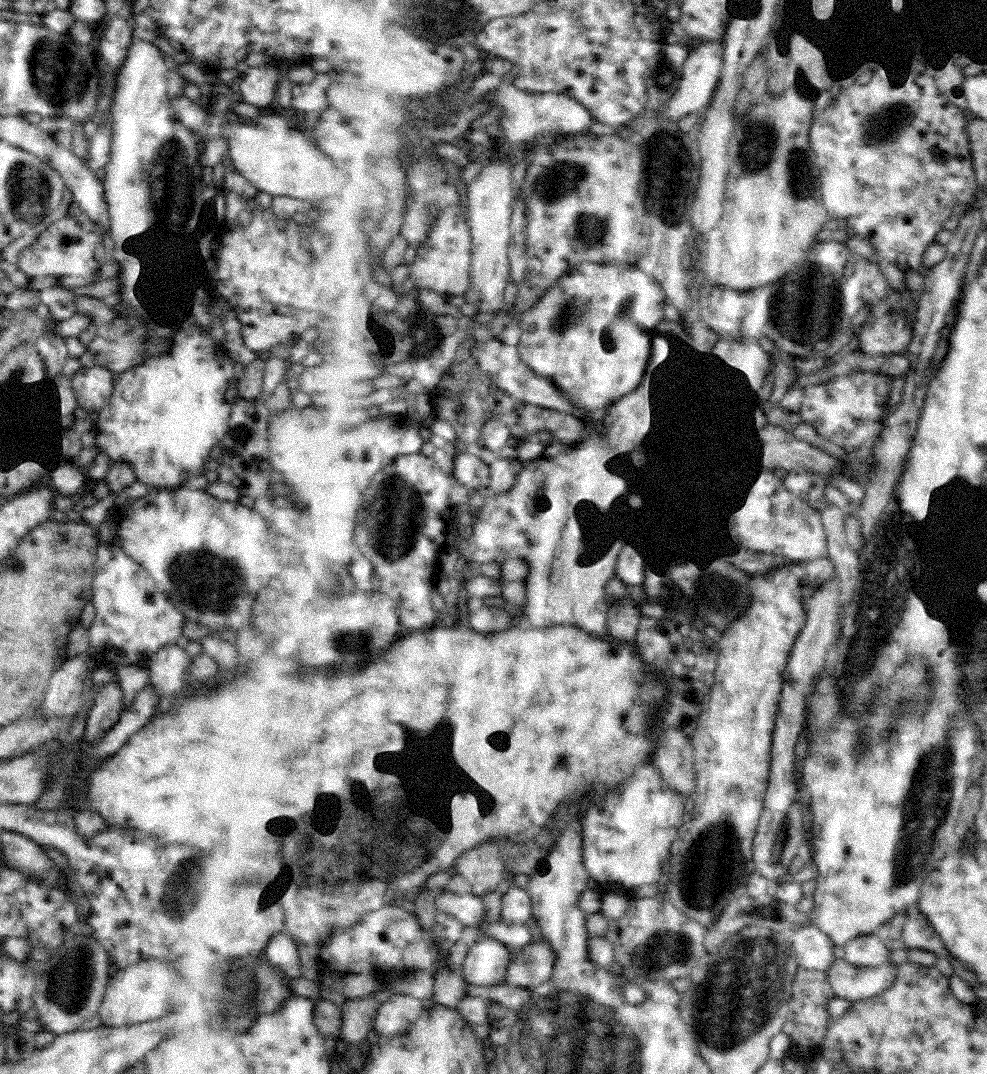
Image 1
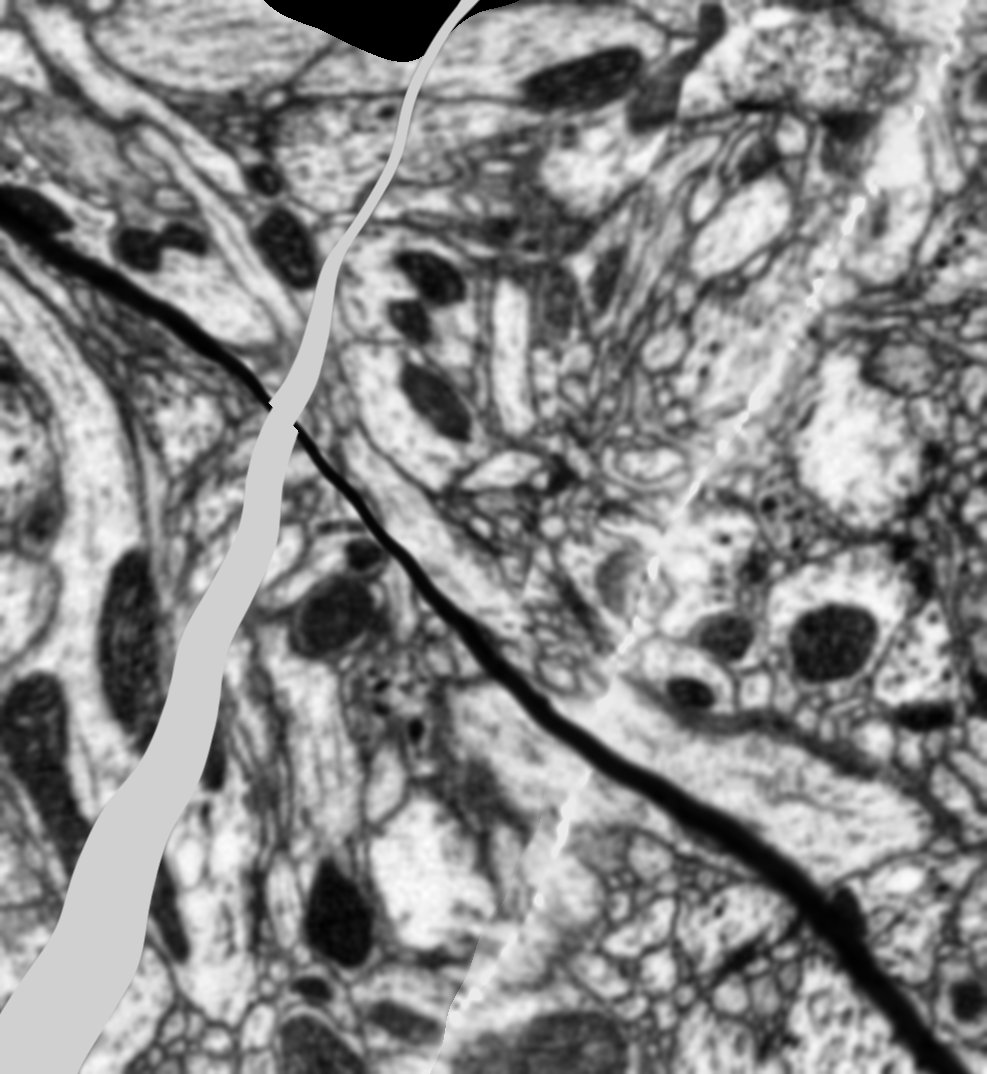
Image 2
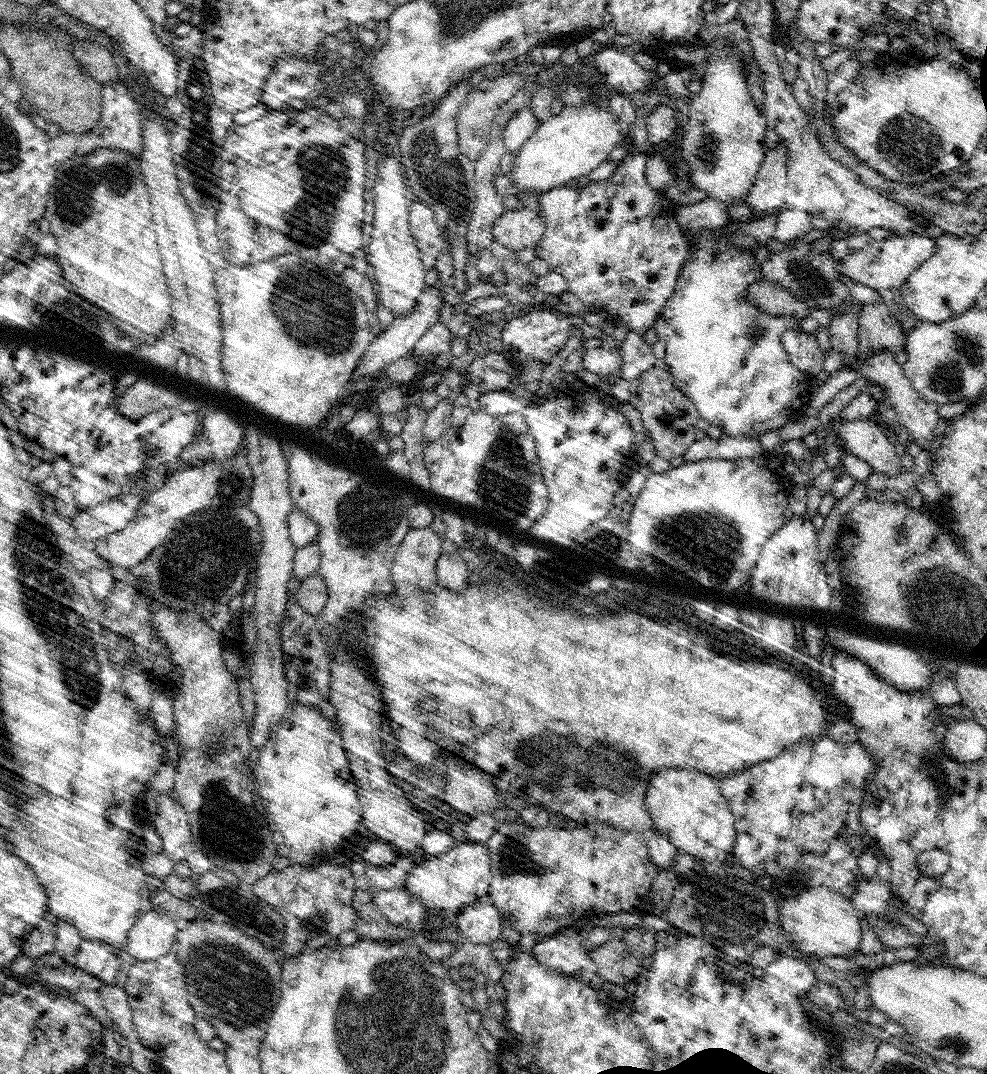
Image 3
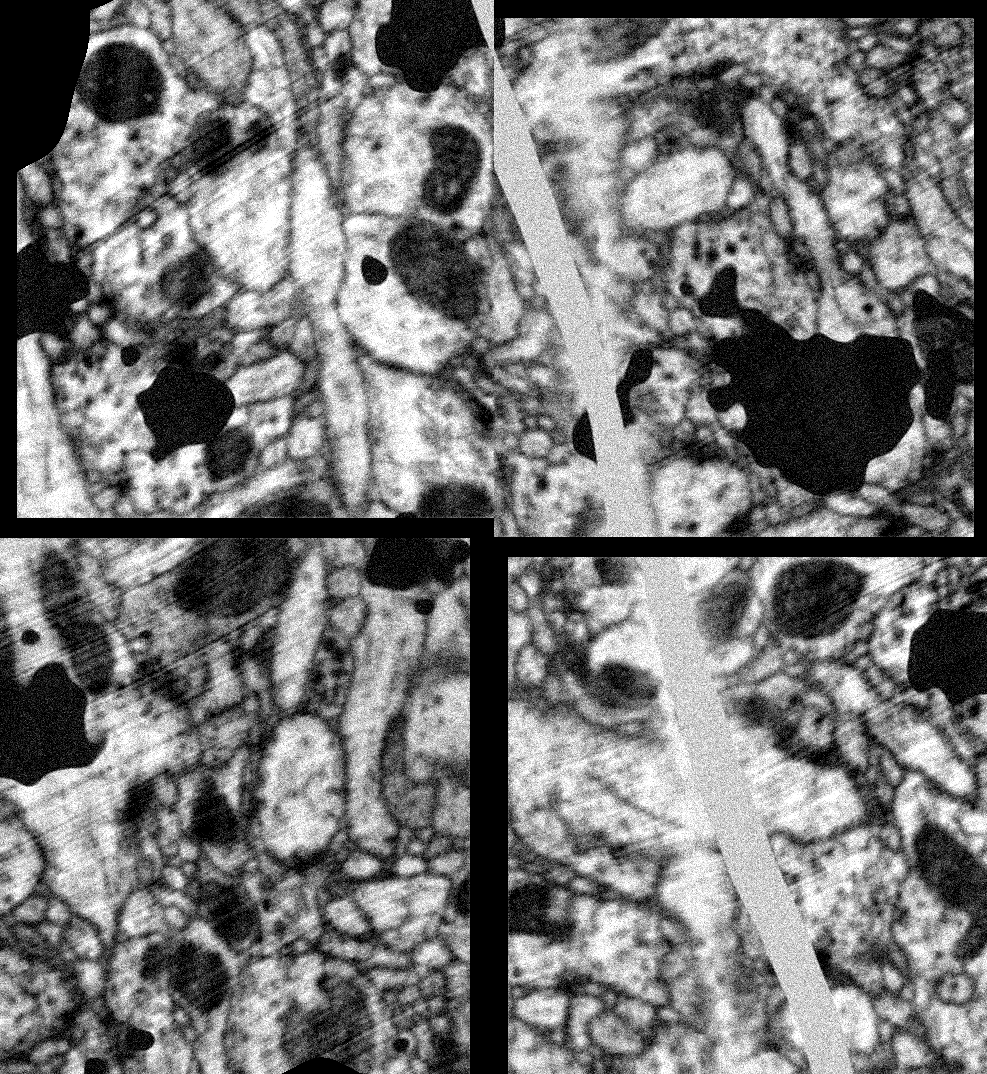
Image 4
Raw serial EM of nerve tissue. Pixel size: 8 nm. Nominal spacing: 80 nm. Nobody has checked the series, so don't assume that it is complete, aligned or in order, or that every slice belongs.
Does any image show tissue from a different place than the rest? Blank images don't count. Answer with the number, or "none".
none

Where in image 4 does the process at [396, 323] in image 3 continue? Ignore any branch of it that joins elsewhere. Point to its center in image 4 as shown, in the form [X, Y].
[536, 331]

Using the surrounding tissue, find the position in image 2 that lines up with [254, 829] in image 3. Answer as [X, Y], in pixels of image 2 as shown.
[357, 920]

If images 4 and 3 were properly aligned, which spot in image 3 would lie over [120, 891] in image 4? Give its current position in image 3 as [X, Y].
[130, 914]

